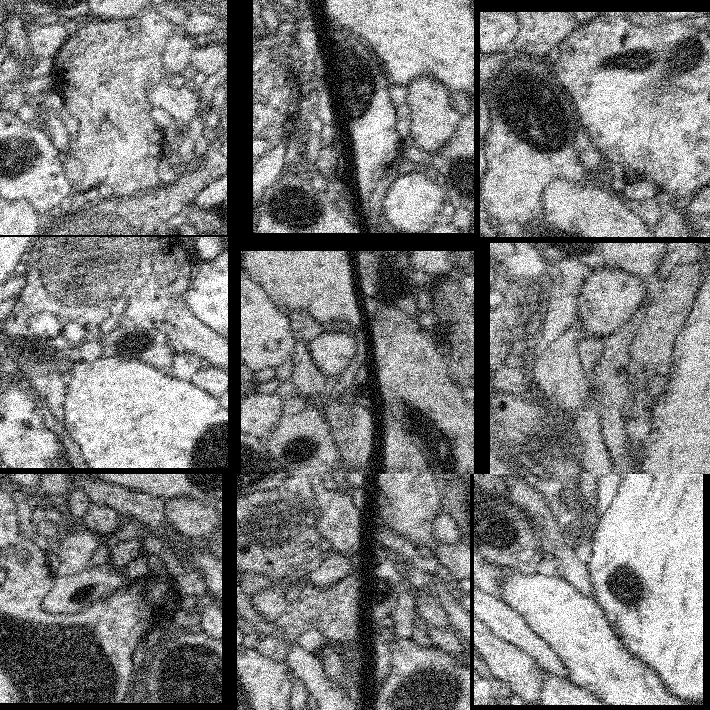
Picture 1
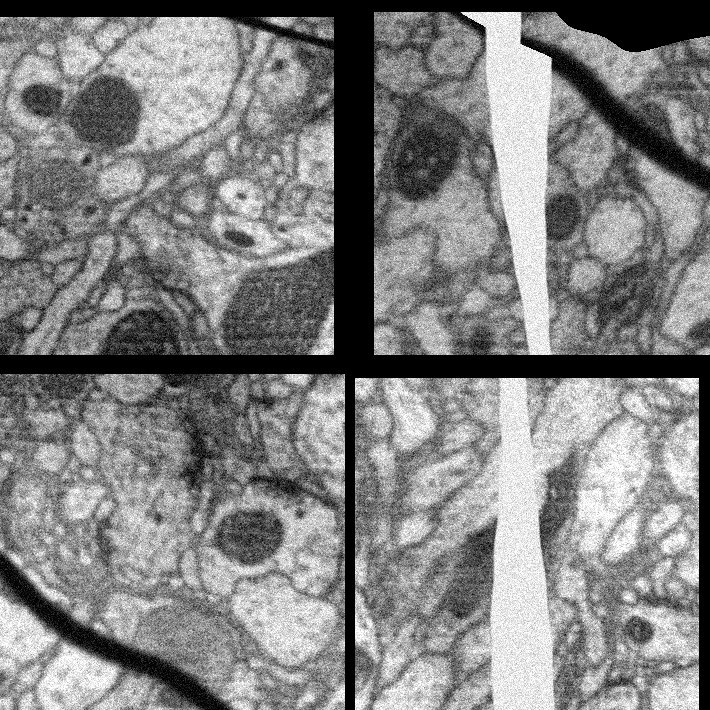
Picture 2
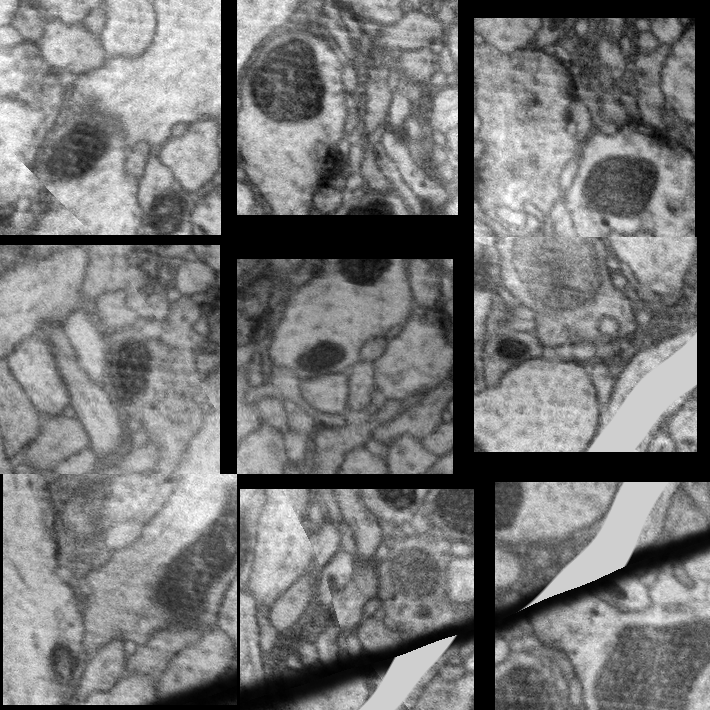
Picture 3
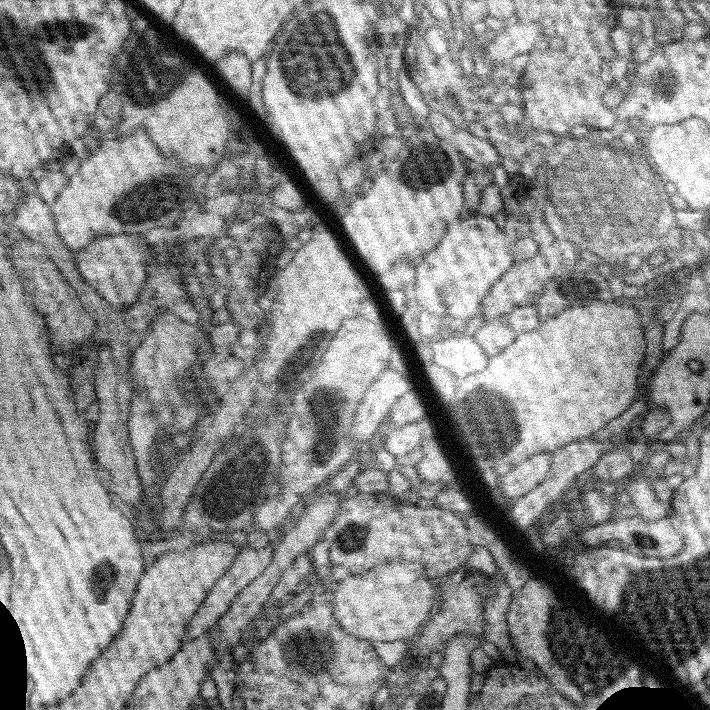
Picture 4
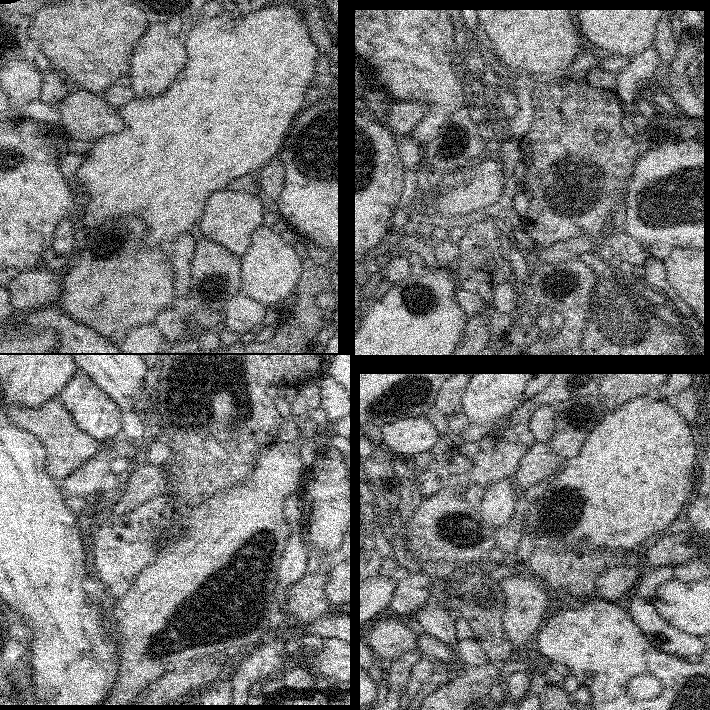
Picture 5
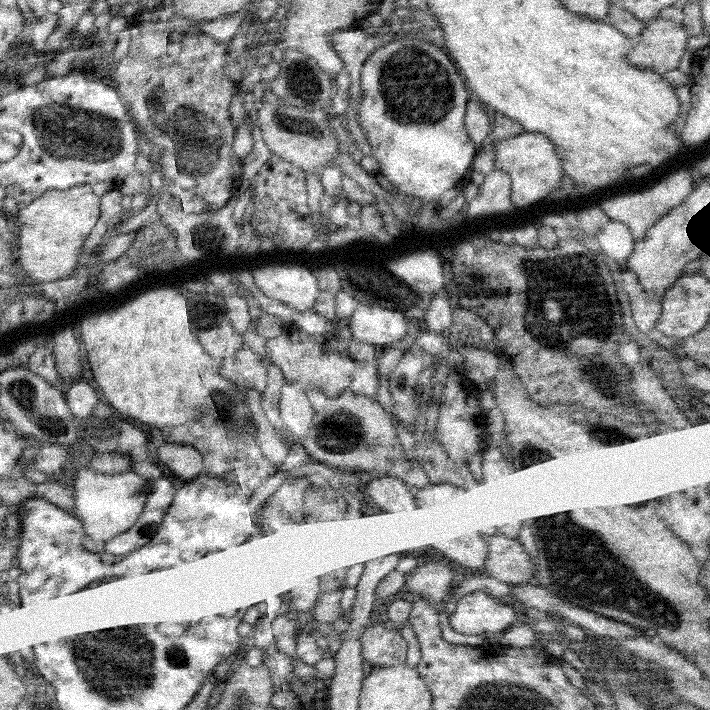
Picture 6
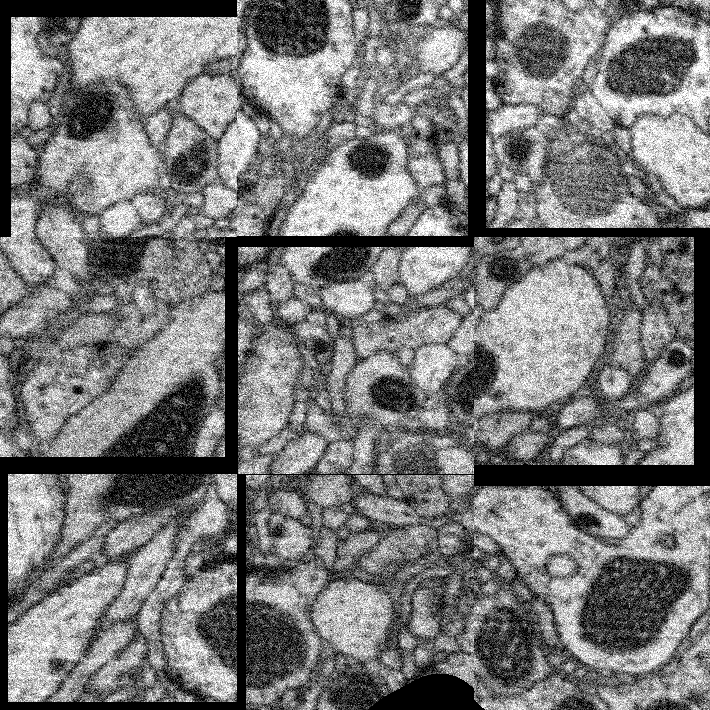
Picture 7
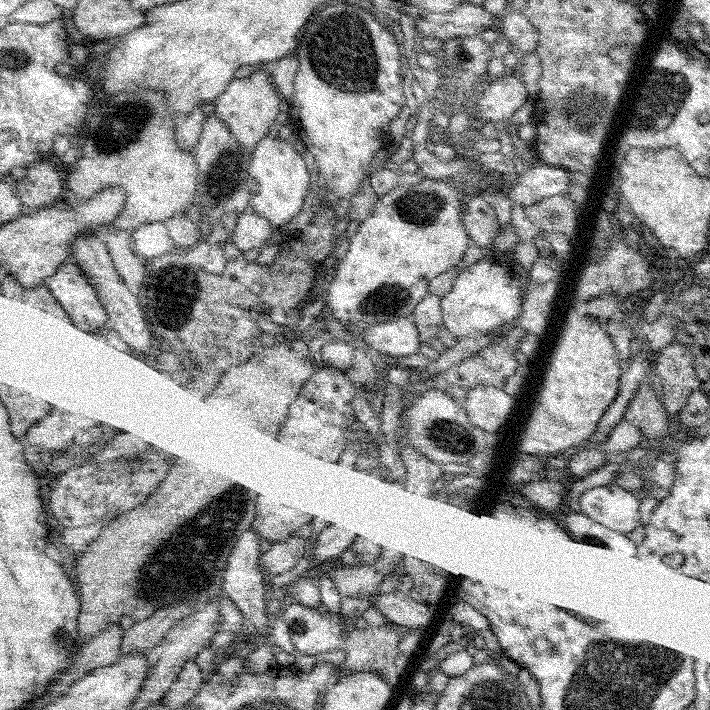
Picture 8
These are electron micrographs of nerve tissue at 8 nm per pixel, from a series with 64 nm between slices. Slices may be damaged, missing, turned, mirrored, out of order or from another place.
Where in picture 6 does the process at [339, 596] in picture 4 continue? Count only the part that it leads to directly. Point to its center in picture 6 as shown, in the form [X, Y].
[392, 702]

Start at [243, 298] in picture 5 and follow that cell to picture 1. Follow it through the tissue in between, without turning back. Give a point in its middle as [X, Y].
[431, 257]

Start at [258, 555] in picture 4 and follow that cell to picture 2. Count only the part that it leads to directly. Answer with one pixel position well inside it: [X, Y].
[463, 701]

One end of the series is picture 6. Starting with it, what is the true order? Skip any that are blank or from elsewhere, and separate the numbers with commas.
6, 5, 7, 8, 3, 2, 1, 4

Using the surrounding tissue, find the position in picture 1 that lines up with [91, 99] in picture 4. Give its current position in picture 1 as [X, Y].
[598, 132]

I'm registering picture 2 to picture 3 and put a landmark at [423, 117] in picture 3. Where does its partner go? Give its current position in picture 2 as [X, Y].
[46, 518]

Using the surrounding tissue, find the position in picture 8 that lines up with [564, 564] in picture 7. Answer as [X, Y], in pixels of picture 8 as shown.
[547, 644]

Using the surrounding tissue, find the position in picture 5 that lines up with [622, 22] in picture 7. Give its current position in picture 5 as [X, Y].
[651, 154]

